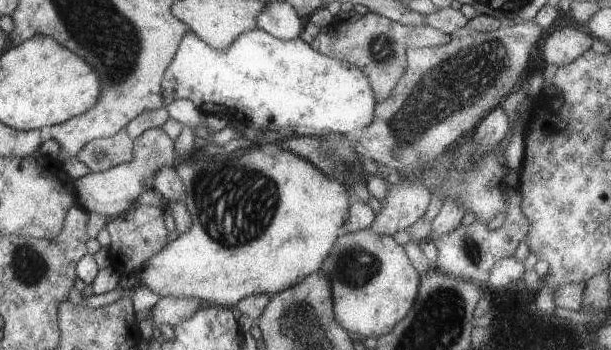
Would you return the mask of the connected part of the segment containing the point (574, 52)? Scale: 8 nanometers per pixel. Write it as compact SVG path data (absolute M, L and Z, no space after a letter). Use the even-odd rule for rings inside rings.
M560 28L556 32L552 32L540 48L542 60L548 66L568 66L572 64L580 54L584 54L586 50L590 50L594 38L590 34L584 34L576 28Z

